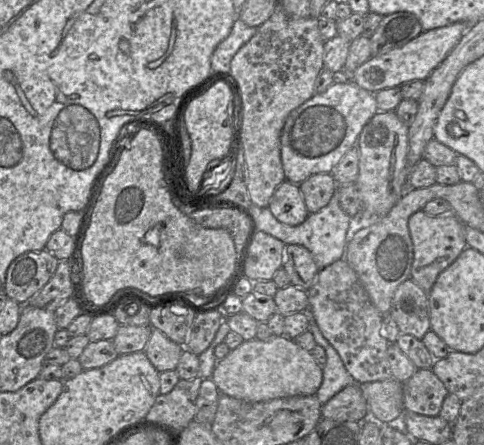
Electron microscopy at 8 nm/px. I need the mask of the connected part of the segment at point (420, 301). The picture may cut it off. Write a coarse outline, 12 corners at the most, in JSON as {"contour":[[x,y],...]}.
{"contour":[[412,279],[396,288],[390,313],[403,334],[430,330],[428,292]]}

